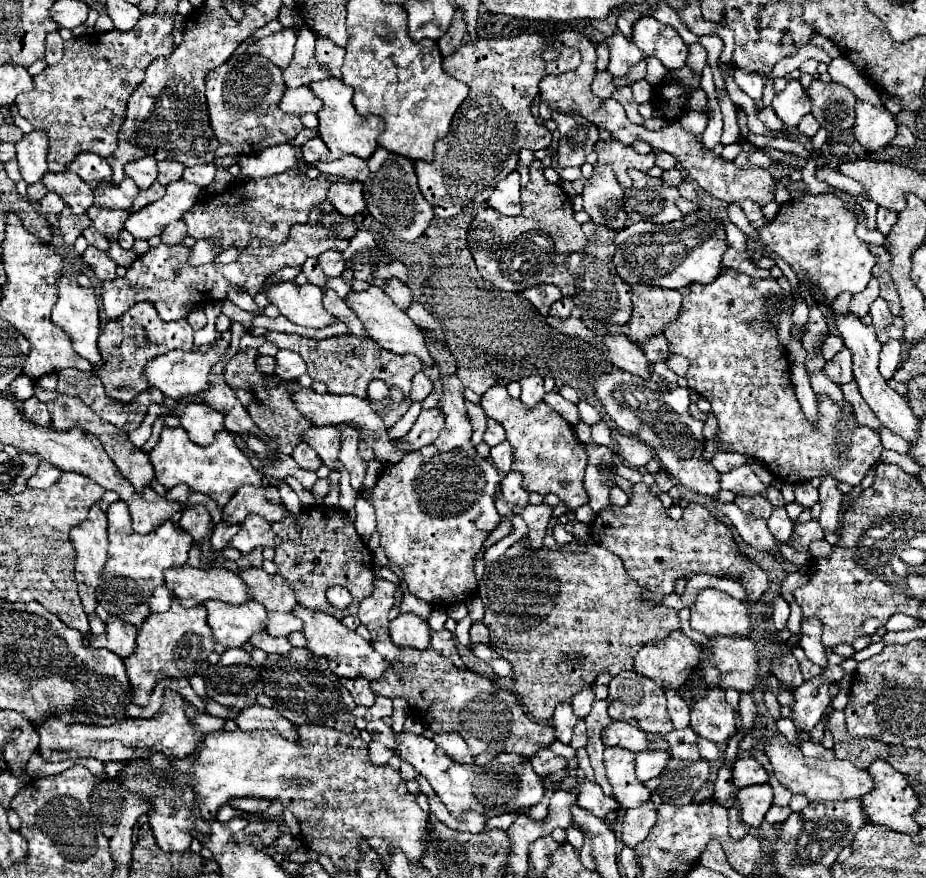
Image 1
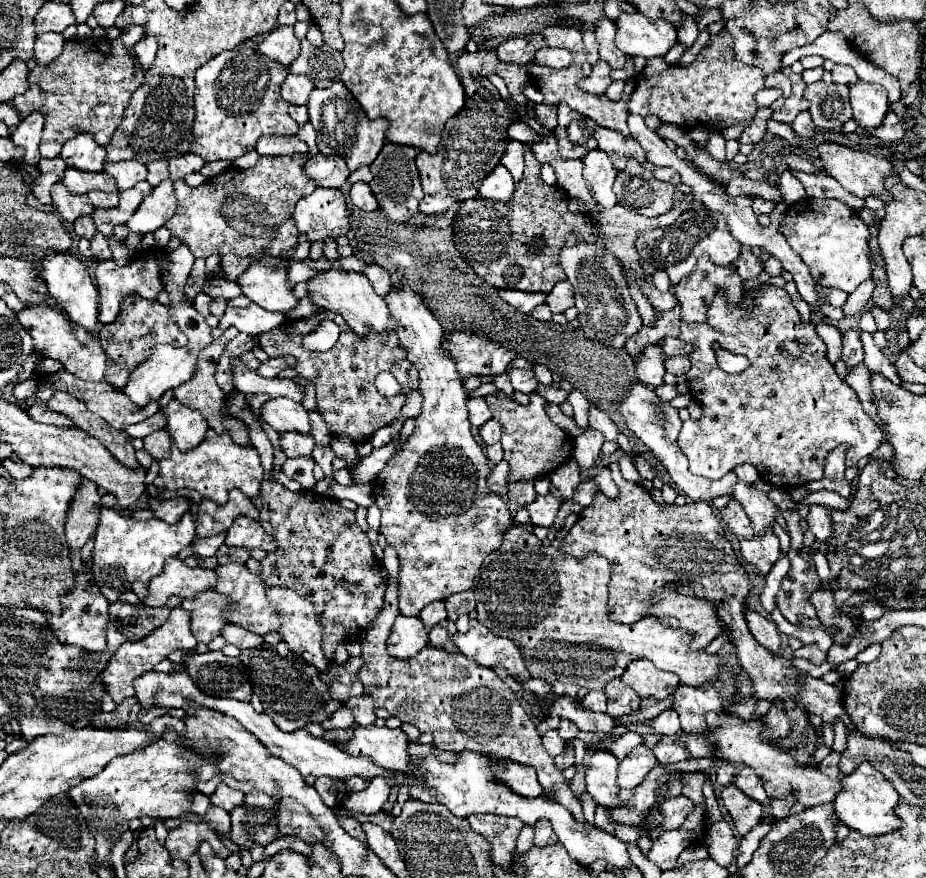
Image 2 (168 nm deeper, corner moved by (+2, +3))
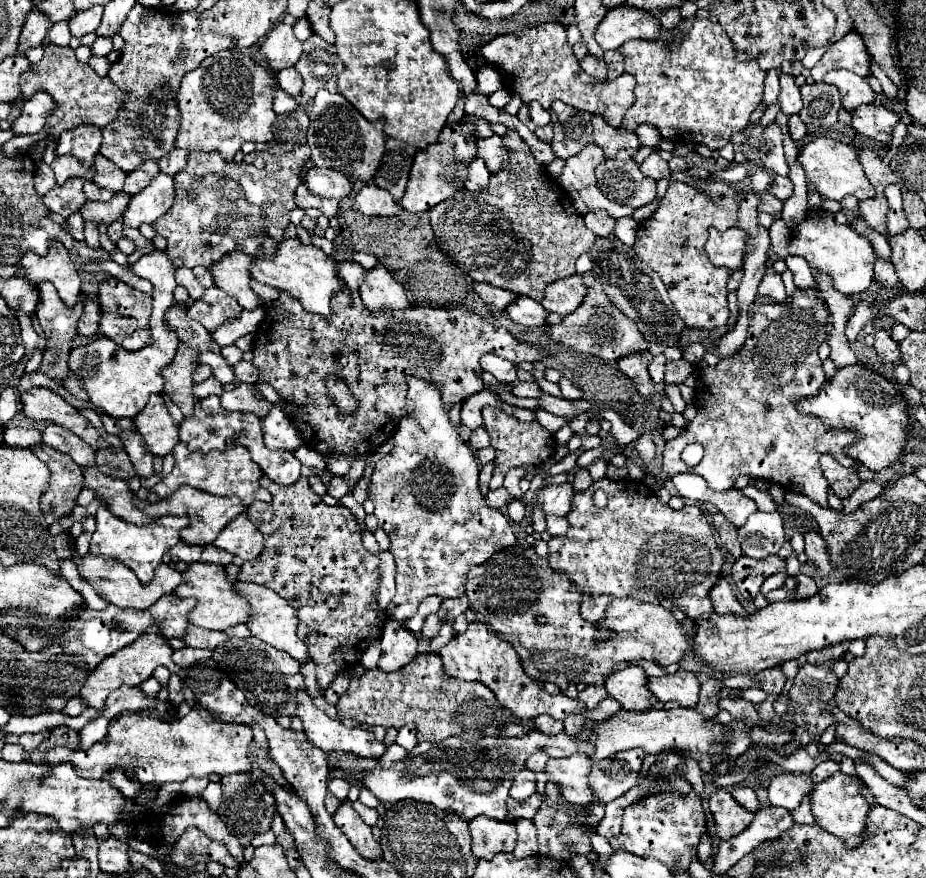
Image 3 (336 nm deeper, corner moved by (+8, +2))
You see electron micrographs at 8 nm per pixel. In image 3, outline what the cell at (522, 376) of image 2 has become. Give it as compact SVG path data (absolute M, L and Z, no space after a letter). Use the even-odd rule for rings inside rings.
M485 354L481 360L481 366L485 372L491 372L501 382L515 382L517 380L515 364L507 362L505 358L499 358L495 354Z

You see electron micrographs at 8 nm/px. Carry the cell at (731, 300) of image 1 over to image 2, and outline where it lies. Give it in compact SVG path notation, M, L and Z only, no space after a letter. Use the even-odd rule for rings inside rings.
M765 287L755 293L755 307L751 311L741 305L731 307L725 303L725 295L719 293L709 307L707 321L681 325L681 341L693 343L695 351L689 355L691 369L687 371L687 383L691 397L703 407L703 417L699 421L689 421L681 427L679 447L689 459L689 471L707 479L721 479L741 463L751 463L757 467L759 475L773 487L791 489L805 485L809 481L823 477L825 457L831 449L845 443L847 445L847 467L857 465L861 459L871 457L871 453L883 443L883 431L879 425L863 411L855 391L839 379L833 363L827 359L827 347L815 331L813 321L803 321L797 309L789 301L789 295L781 287ZM717 349L727 349L735 355L745 355L749 367L743 373L729 375L717 365Z

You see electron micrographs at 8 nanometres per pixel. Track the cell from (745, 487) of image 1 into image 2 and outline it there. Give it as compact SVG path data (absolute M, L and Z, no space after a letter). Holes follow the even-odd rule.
M737 481L733 497L743 505L745 513L749 515L755 535L763 537L765 531L771 529L773 521L777 519L775 503L765 493L757 493L757 489L753 489L753 485L747 485L743 481Z

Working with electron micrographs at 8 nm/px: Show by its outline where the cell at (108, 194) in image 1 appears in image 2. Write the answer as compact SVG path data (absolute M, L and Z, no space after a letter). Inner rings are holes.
M67 167L67 169L65 169L63 185L65 185L71 193L75 193L75 195L83 195L83 193L89 193L89 191L93 191L93 189L117 191L113 179L111 179L105 171L89 173L89 171L73 169L73 167Z

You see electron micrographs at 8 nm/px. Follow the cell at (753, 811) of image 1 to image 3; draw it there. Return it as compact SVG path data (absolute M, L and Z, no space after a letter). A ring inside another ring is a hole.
M725 788L715 790L709 796L709 810L713 812L717 836L721 840L729 840L735 834L741 834L755 818L755 814L745 810L743 806L739 806L735 802L735 798L731 796L731 792Z

